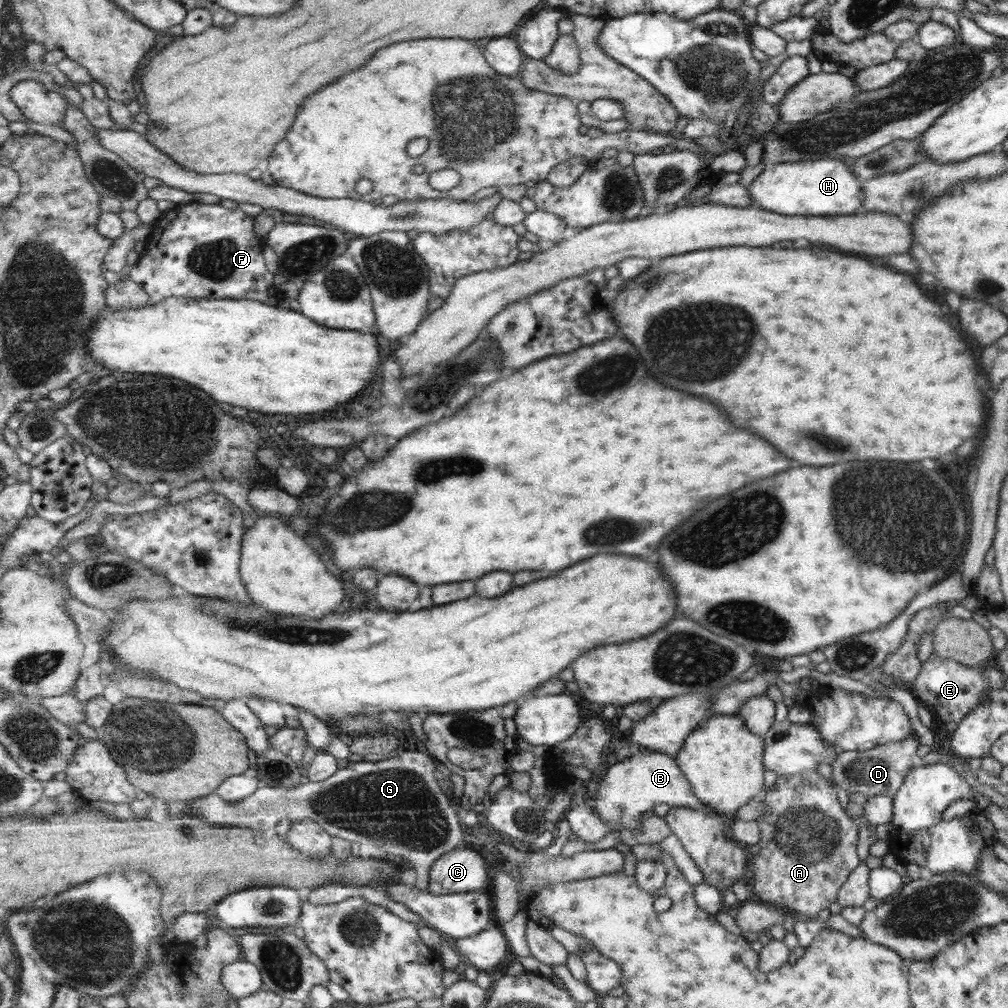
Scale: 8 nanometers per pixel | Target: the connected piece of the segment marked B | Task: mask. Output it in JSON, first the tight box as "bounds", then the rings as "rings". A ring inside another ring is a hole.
{"bounds":[594,748,712,829],"rings":[[[639,748],[638,753],[608,768],[603,785],[596,793],[594,810],[603,823],[623,825],[623,829],[635,829],[636,820],[643,812],[653,811],[657,804],[712,812],[693,790],[692,784],[681,770],[675,757]]]}

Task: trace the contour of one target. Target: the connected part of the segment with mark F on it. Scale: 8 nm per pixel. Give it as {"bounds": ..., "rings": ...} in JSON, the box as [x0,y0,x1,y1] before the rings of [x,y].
{"bounds":[124,200,279,306],"rings":[[[193,200],[176,205],[172,213],[159,224],[152,243],[136,265],[128,268],[124,276],[137,282],[151,297],[152,304],[169,297],[247,299],[275,306],[279,302],[279,288],[275,286],[275,274],[267,270],[263,248],[267,242],[255,232],[255,218],[244,214],[239,208],[227,209],[220,204],[202,204]]]}

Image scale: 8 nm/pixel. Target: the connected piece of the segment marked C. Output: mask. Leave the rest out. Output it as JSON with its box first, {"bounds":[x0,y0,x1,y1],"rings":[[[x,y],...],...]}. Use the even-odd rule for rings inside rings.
{"bounds":[427,848,492,895],"rings":[[[456,848],[442,854],[427,875],[429,892],[448,895],[479,891],[479,888],[490,885],[492,871],[489,862],[475,850]]]}

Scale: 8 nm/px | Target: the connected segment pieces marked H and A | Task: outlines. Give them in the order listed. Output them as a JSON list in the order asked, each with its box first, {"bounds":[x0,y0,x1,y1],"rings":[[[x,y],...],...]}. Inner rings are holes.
[{"bounds":[746,157,862,217],"rings":[[[822,157],[819,160],[775,163],[774,166],[764,165],[761,172],[748,185],[746,191],[751,201],[762,211],[797,217],[853,215],[861,211],[862,194],[860,194],[861,182],[848,169],[848,161],[845,159],[828,159]]]},{"bounds":[749,771,860,920],"rings":[[[801,771],[797,774],[790,774],[788,777],[777,777],[776,783],[768,792],[763,792],[759,795],[760,801],[764,806],[764,812],[760,814],[759,819],[755,821],[759,830],[759,851],[751,854],[751,863],[749,863],[749,870],[753,872],[753,892],[759,896],[763,903],[771,906],[779,907],[785,912],[789,912],[791,916],[797,916],[799,919],[810,920],[817,918],[816,914],[819,910],[827,909],[831,902],[836,901],[836,894],[840,886],[846,881],[848,874],[858,866],[860,858],[856,855],[857,830],[859,830],[859,823],[853,818],[849,817],[846,812],[841,809],[839,801],[837,800],[836,789],[828,783],[828,781],[821,777],[817,771]]]}]

